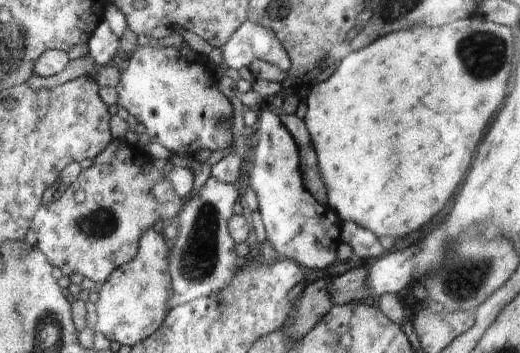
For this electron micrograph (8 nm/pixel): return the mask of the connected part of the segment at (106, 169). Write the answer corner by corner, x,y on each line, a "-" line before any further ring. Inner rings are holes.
124,139
112,140
93,158
90,167
79,172
78,178
67,186
60,198
54,199
48,206
39,206
24,241
43,252
53,267
60,266
63,276
77,272
82,274
86,284
102,284
114,269
129,263
136,256
141,236
152,229
156,220
174,218
180,214
183,199
174,191
167,173
163,169
155,169
153,162
152,157
144,152
138,152
136,162
136,150
128,146
128,142
-
78,190
85,194
83,202
74,199
74,193

